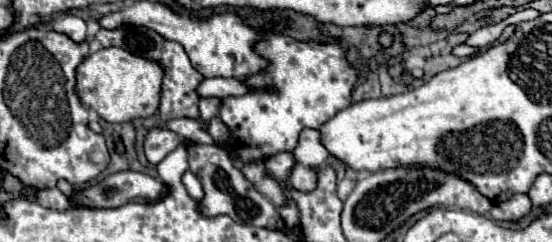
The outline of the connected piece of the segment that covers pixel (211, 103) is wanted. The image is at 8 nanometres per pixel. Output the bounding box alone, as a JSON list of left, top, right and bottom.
[199,97,222,121]

